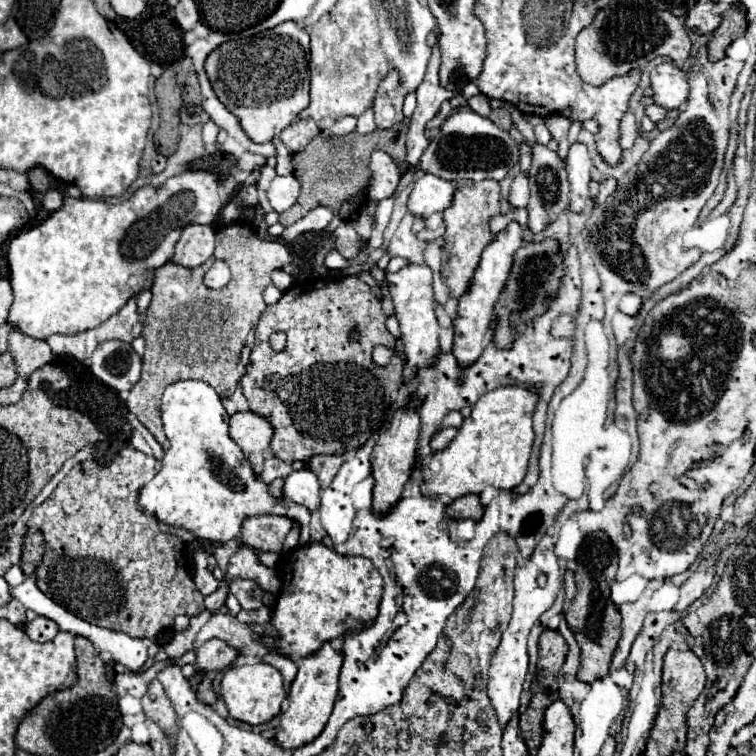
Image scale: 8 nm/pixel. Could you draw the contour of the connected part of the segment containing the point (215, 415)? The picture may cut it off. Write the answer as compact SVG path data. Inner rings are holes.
M178 380L178 382L170 384L170 386L164 390L164 394L162 394L162 406L160 406L160 410L162 410L164 432L166 432L166 436L168 436L168 440L170 440L170 450L168 450L166 456L162 458L162 468L160 468L160 472L158 472L158 474L152 478L152 482L146 484L146 488L142 488L142 492L140 492L140 506L142 506L144 512L148 512L148 514L152 514L152 516L156 516L158 520L164 520L164 522L168 522L168 524L182 526L182 528L190 530L196 538L214 540L214 542L218 542L218 540L224 542L224 540L230 540L230 538L234 538L234 536L240 536L242 520L244 520L246 516L260 516L260 514L280 514L280 516L288 516L288 518L298 520L300 524L306 524L306 530L308 530L308 522L310 522L310 510L308 510L308 508L302 508L300 504L294 504L294 502L290 502L290 500L286 500L286 498L282 498L282 500L272 498L270 492L268 492L268 486L266 486L264 482L258 482L258 480L254 478L254 472L252 472L248 460L244 458L242 450L238 448L238 444L236 444L236 442L230 438L230 434L228 434L228 420L230 420L230 416L228 416L228 412L226 412L224 406L222 406L222 398L216 394L216 390L214 390L210 384L200 382L200 380Z

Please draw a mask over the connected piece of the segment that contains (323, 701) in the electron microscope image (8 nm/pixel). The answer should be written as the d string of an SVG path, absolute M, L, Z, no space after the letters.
M328 642L316 654L298 660L298 674L288 694L288 710L280 714L280 724L276 728L276 746L284 750L294 750L310 744L320 736L338 696L338 672L342 668L342 660L342 654L334 652Z

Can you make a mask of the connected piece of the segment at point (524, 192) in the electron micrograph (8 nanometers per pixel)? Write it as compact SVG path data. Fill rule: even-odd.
M518 172L512 180L512 186L510 186L510 194L508 194L508 202L510 202L510 208L516 210L516 208L524 208L527 206L530 198L530 188L528 188L528 176L524 172Z

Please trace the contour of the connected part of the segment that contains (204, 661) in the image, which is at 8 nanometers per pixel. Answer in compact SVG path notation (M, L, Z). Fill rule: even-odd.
M214 638L208 640L206 644L202 644L196 650L196 672L220 672L224 670L234 658L238 656L238 652L234 648L230 648L226 642Z

